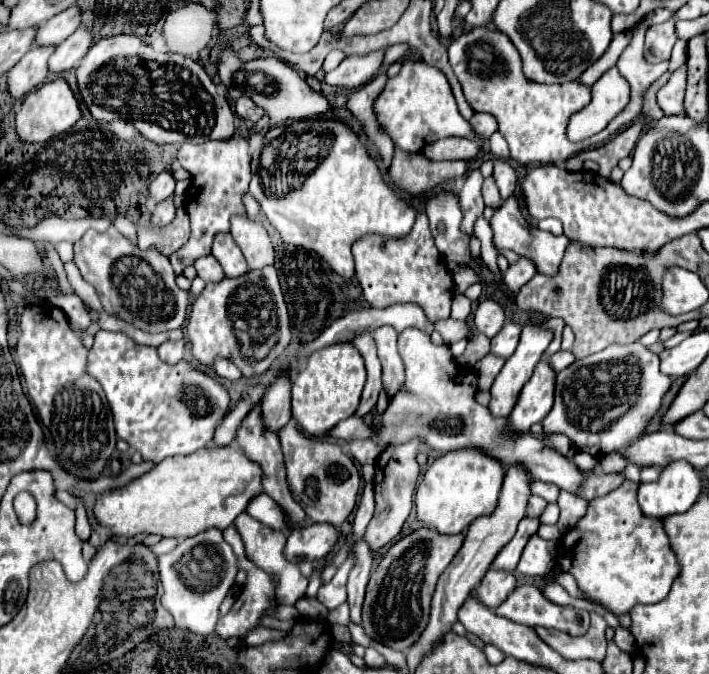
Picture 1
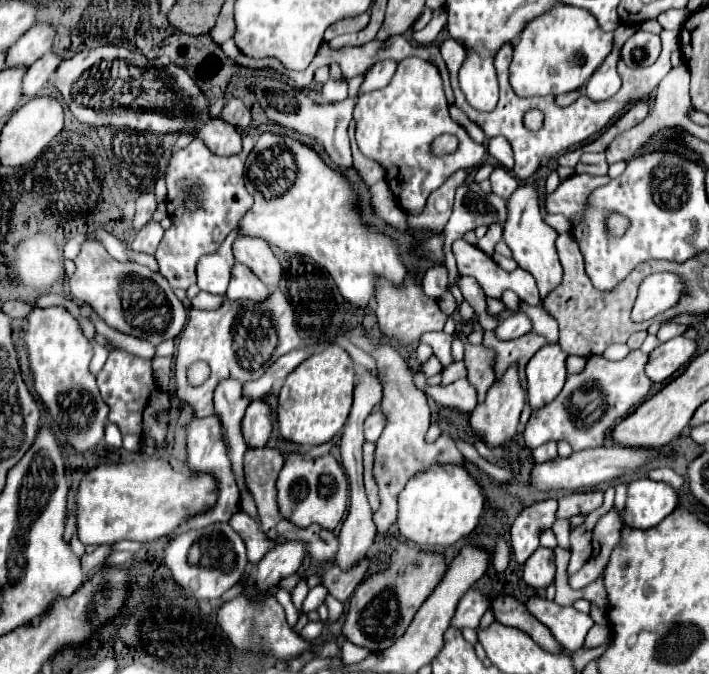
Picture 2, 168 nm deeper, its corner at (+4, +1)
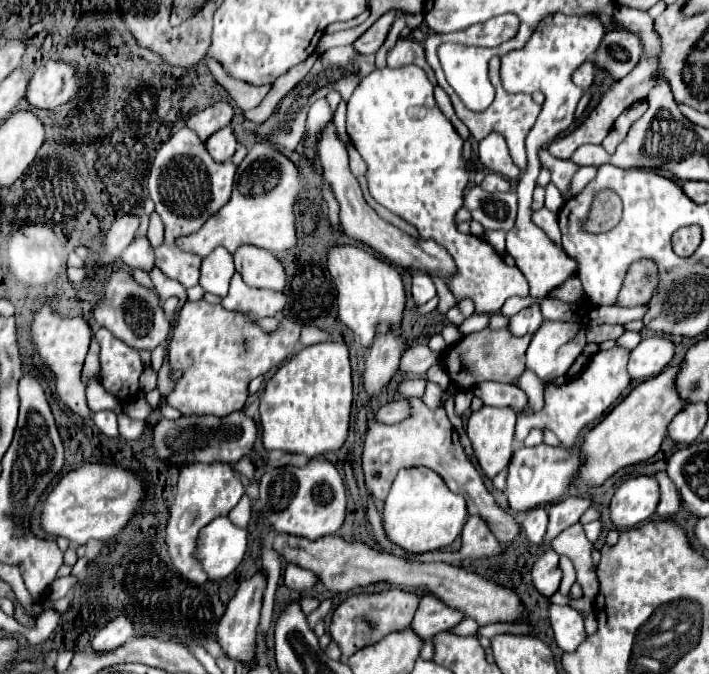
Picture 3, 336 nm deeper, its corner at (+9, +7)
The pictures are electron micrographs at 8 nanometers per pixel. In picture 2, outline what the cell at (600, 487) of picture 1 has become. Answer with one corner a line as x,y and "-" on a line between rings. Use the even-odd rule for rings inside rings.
586,491
586,493
566,493
558,499
558,519
570,519
574,515
588,515
602,505
602,491

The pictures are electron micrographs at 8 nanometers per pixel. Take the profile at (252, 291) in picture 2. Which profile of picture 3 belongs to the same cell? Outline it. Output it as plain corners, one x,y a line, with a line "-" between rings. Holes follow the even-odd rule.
239,273
233,275
227,297
221,301
225,309
251,313
257,317
275,317
283,311
285,295
271,289
253,289
249,287

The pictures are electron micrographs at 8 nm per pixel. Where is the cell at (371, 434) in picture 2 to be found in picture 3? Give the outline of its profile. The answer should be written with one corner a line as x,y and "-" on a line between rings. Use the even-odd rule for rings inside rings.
399,399
399,401
391,401
391,403
385,403
383,407
379,407
377,413
373,415
373,419
379,423
385,423
385,425
391,425
391,423
401,421
405,415
409,415
409,405
405,399

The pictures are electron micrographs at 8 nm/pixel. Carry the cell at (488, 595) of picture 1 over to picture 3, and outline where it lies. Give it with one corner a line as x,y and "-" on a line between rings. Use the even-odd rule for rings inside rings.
423,593
419,609
413,619
413,629
421,639
429,639
441,631
449,631
461,623
465,615
459,609
451,609
433,593

